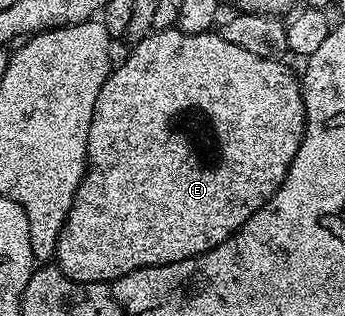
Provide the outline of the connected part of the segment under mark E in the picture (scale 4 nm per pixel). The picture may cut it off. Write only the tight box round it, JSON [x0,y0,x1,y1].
[55,29,305,283]

